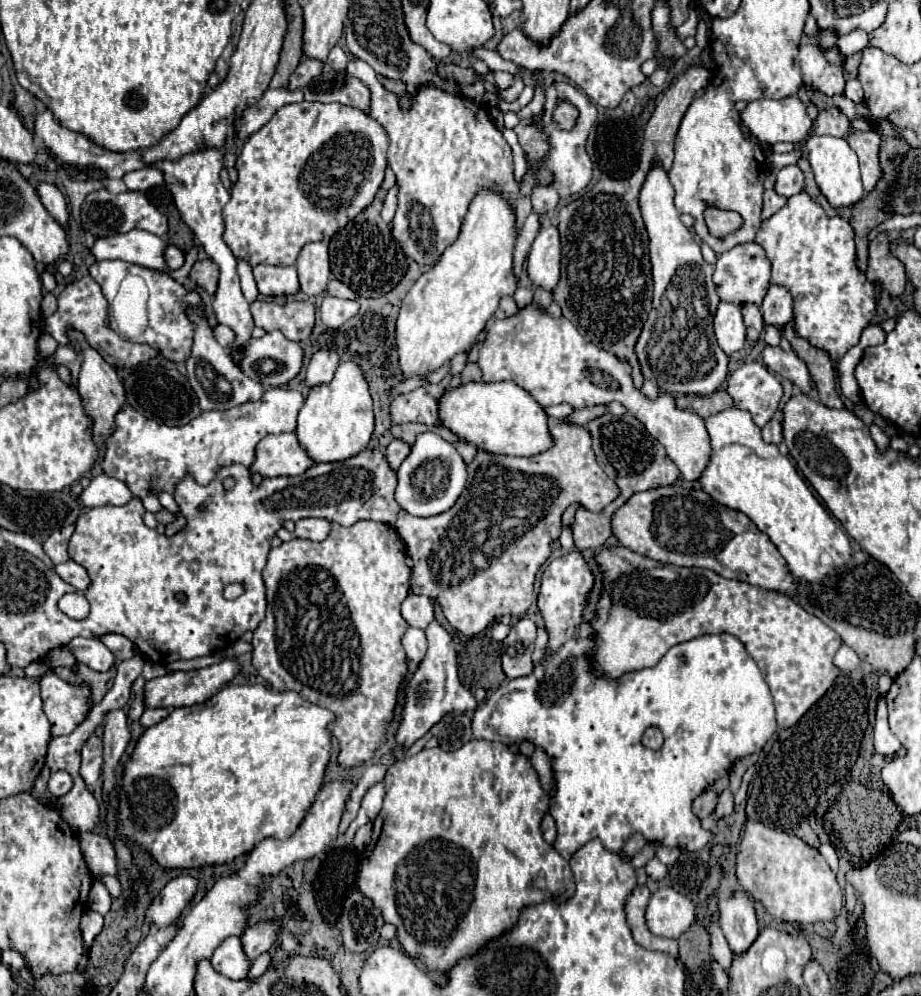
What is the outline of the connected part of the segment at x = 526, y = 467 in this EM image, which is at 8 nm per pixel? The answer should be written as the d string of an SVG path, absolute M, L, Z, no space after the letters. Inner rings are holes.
M560 421L552 429L556 439L554 447L534 457L508 457L478 451L474 461L468 463L468 483L458 501L436 517L412 517L406 511L398 513L394 529L406 543L406 551L414 561L412 593L436 599L448 623L472 637L484 631L492 621L502 617L524 617L534 603L534 581L540 567L552 555L552 543L562 533L562 513L568 505L580 503L588 511L600 513L608 503L618 497L618 485L600 469L592 451L592 435L586 427ZM504 469L518 471L528 477L504 477Z

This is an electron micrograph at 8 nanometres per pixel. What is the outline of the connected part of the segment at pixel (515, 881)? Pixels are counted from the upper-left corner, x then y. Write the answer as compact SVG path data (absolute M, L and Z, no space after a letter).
M468 741L466 745L462 745L458 751L446 753L440 747L434 749L422 749L418 755L412 757L402 757L398 759L388 771L386 771L386 797L384 797L384 805L380 815L374 821L374 831L372 831L372 841L368 843L368 847L362 853L362 865L360 865L360 875L358 875L358 863L360 863L360 853L356 849L334 849L326 855L326 859L322 861L322 867L314 879L314 897L316 897L316 905L322 913L322 917L334 925L340 917L340 907L344 901L344 893L348 893L348 889L352 889L356 877L358 877L358 887L360 891L370 897L374 901L374 905L384 913L384 921L394 923L398 927L398 941L402 943L404 951L410 957L420 959L426 967L430 969L438 969L438 971L446 971L454 965L454 961L458 961L460 957L464 957L464 953L472 953L472 949L480 949L480 945L484 945L484 941L488 941L488 937L496 937L496 933L504 933L504 929L510 929L516 923L516 917L520 913L522 907L526 905L534 905L540 903L544 899L550 897L562 897L568 899L574 893L574 879L572 879L572 871L570 865L564 857L560 857L560 853L544 841L542 837L542 817L548 813L550 807L550 797L546 795L546 791L542 789L540 781L538 781L538 773L532 767L530 759L520 755L520 753L512 753L504 743L490 743L490 741Z

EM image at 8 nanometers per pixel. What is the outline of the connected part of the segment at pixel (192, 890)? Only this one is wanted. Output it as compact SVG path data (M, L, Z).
M190 875L174 877L148 907L148 919L158 927L168 927L188 907L188 903L198 893L198 887L200 879L196 877Z

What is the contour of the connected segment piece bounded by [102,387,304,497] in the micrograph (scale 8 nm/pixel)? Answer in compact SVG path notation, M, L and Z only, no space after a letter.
M268 389L262 399L242 403L228 411L200 413L184 427L166 427L146 419L130 405L116 415L116 431L106 443L102 469L106 475L116 477L132 489L136 497L146 497L150 491L174 491L174 485L184 473L194 475L200 485L208 485L220 465L242 463L250 467L256 457L256 445L268 433L284 433L296 429L298 409L304 405L304 395L296 389Z

